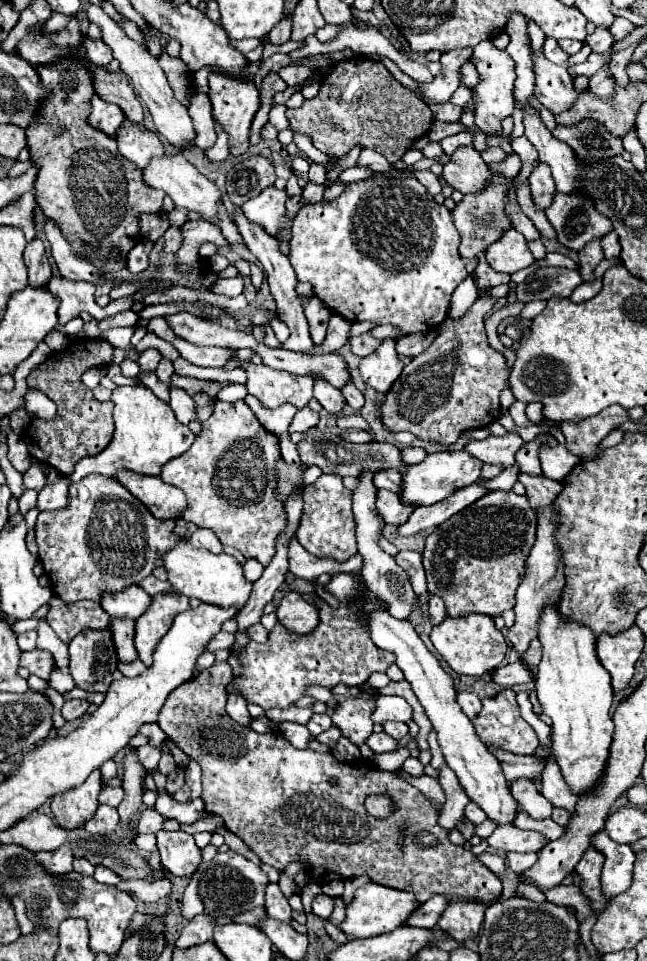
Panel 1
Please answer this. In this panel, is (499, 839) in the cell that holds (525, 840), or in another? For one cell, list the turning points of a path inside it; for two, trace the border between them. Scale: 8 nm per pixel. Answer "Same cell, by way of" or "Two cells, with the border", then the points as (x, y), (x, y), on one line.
Same cell, by way of (512, 839)

